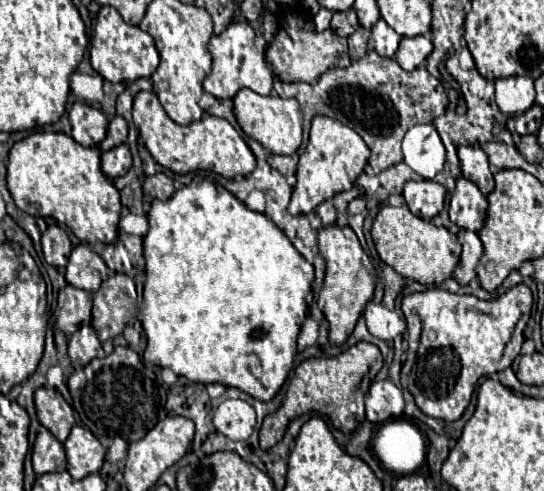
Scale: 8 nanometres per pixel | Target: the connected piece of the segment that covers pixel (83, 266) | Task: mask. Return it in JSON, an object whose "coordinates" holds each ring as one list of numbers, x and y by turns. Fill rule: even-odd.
{"coordinates":[[79,244,73,248,67,264,67,282,89,294,97,292,101,282,107,278,109,268,103,258,91,250,89,244]]}

